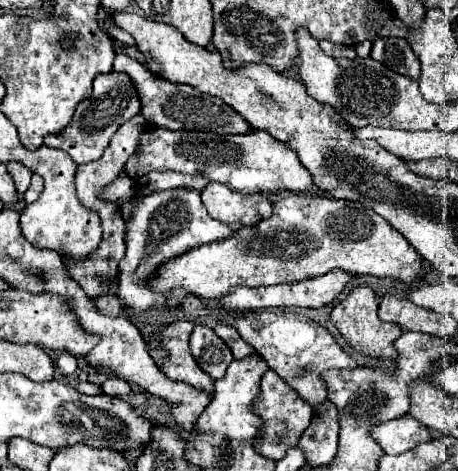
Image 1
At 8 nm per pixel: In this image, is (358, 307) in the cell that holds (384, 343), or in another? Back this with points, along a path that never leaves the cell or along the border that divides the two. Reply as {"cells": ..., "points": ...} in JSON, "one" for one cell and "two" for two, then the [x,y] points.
{"cells":"one","points":[[383,343]]}

